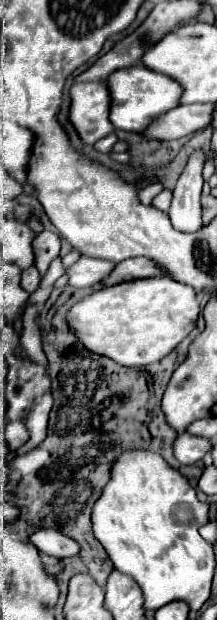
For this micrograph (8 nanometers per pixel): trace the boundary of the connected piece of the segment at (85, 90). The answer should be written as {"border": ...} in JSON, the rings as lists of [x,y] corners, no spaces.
{"border":[[[107,81],[75,83],[71,87],[69,119],[85,143],[93,145],[113,131],[109,105],[111,93],[107,89]]]}

